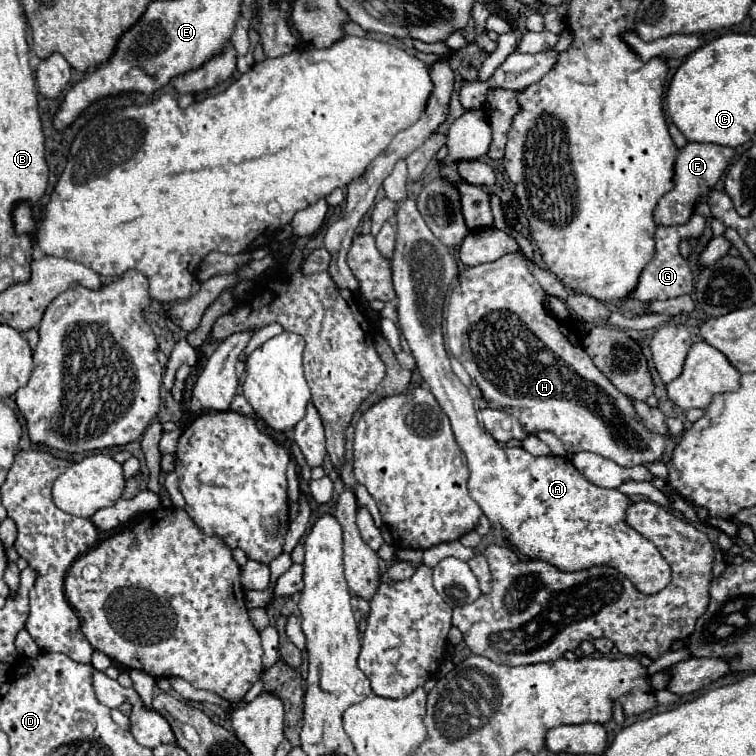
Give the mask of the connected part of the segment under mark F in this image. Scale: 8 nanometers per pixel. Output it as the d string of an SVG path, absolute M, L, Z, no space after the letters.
M687 143L685 147L679 149L677 159L675 159L675 173L673 173L673 189L669 193L665 193L653 213L655 225L683 225L693 217L695 205L699 203L701 197L705 197L711 187L719 181L719 177L723 175L723 171L727 169L731 157L735 155L735 151L731 147L723 147L723 145L713 145L713 143Z

